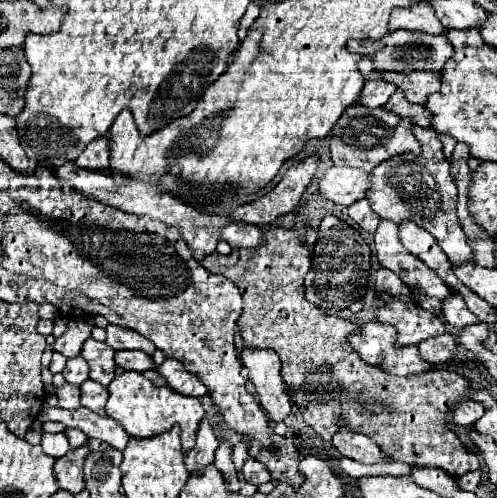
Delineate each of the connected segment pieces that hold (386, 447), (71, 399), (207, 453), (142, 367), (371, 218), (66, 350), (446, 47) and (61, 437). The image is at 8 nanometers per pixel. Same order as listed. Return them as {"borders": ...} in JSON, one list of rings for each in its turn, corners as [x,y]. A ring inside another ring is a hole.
{"borders":[[[[271,226],[265,230],[263,244],[259,248],[251,248],[251,250],[235,248],[227,256],[213,252],[207,258],[203,258],[201,264],[209,272],[221,274],[231,282],[235,282],[235,286],[243,296],[243,312],[237,320],[237,326],[239,326],[239,334],[245,340],[245,346],[271,348],[279,354],[281,376],[287,390],[291,392],[293,402],[301,410],[305,422],[311,424],[323,440],[331,440],[331,436],[337,432],[335,430],[337,416],[343,414],[349,426],[355,432],[359,430],[369,438],[373,438],[385,456],[401,460],[409,466],[441,468],[455,478],[481,468],[479,454],[469,450],[461,442],[457,432],[451,430],[451,420],[449,420],[451,410],[455,410],[455,406],[467,398],[471,390],[471,382],[465,376],[457,374],[455,370],[445,370],[445,368],[435,368],[421,376],[395,376],[395,374],[387,374],[385,370],[379,370],[379,366],[367,366],[367,362],[363,362],[359,354],[355,354],[351,342],[347,342],[347,338],[355,330],[359,330],[359,324],[345,318],[327,316],[323,310],[319,310],[319,306],[305,300],[303,280],[311,268],[311,250],[305,244],[301,244],[299,236],[293,230]]],[[[65,384],[65,386],[61,386],[61,388],[49,386],[49,390],[59,396],[59,406],[61,406],[61,408],[73,410],[73,408],[79,408],[79,406],[81,406],[79,386],[71,386],[71,384]]],[[[205,416],[203,422],[199,424],[197,436],[195,436],[195,446],[185,454],[185,466],[189,472],[195,472],[199,468],[205,468],[207,464],[213,462],[215,458],[215,450],[217,450],[219,442],[217,436],[209,424],[209,418]]],[[[121,350],[115,354],[115,364],[123,366],[125,370],[135,370],[135,372],[145,372],[153,370],[155,362],[151,356],[137,352],[137,350]]],[[[367,198],[355,202],[355,204],[349,208],[349,216],[351,216],[363,230],[367,230],[367,232],[371,232],[371,234],[375,232],[375,228],[377,228],[379,222],[381,222],[381,218],[371,210],[371,204],[367,202]]],[[[71,320],[67,324],[67,330],[65,334],[61,334],[59,338],[55,338],[55,344],[53,344],[53,350],[55,352],[61,352],[63,356],[71,358],[71,356],[77,356],[81,352],[81,346],[83,342],[91,336],[91,328],[93,328],[93,320]]],[[[393,30],[387,36],[379,40],[351,40],[349,42],[351,52],[369,54],[375,60],[375,70],[397,70],[397,72],[411,72],[411,70],[435,70],[441,72],[445,62],[451,58],[451,44],[447,42],[447,36],[431,36],[423,32],[411,32],[411,30]]],[[[45,432],[43,440],[41,440],[41,446],[43,446],[43,452],[53,456],[53,458],[59,458],[59,456],[63,456],[63,454],[67,454],[71,450],[65,432],[59,432],[59,434]]]]}

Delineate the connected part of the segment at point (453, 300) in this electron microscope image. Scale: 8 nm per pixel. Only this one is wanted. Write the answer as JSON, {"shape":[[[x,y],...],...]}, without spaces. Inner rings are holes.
{"shape":[[[453,294],[447,300],[443,300],[443,316],[453,328],[467,328],[471,324],[479,324],[479,318],[471,314],[467,304],[463,302],[461,294]]]}

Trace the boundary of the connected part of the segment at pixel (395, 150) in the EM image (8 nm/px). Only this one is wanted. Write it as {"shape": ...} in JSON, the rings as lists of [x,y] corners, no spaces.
{"shape":[[[355,104],[343,112],[339,122],[333,126],[333,140],[331,140],[331,154],[335,166],[349,166],[359,168],[363,172],[375,170],[379,162],[393,158],[395,154],[419,154],[419,140],[413,134],[413,122],[409,118],[399,118],[383,108],[367,108],[363,104]]]}

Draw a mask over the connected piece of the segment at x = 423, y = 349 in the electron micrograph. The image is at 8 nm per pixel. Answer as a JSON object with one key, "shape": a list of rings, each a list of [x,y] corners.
{"shape":[[[449,332],[435,338],[427,338],[427,342],[419,342],[421,358],[431,362],[433,366],[449,362],[455,356],[455,350],[457,350],[457,340]]]}

